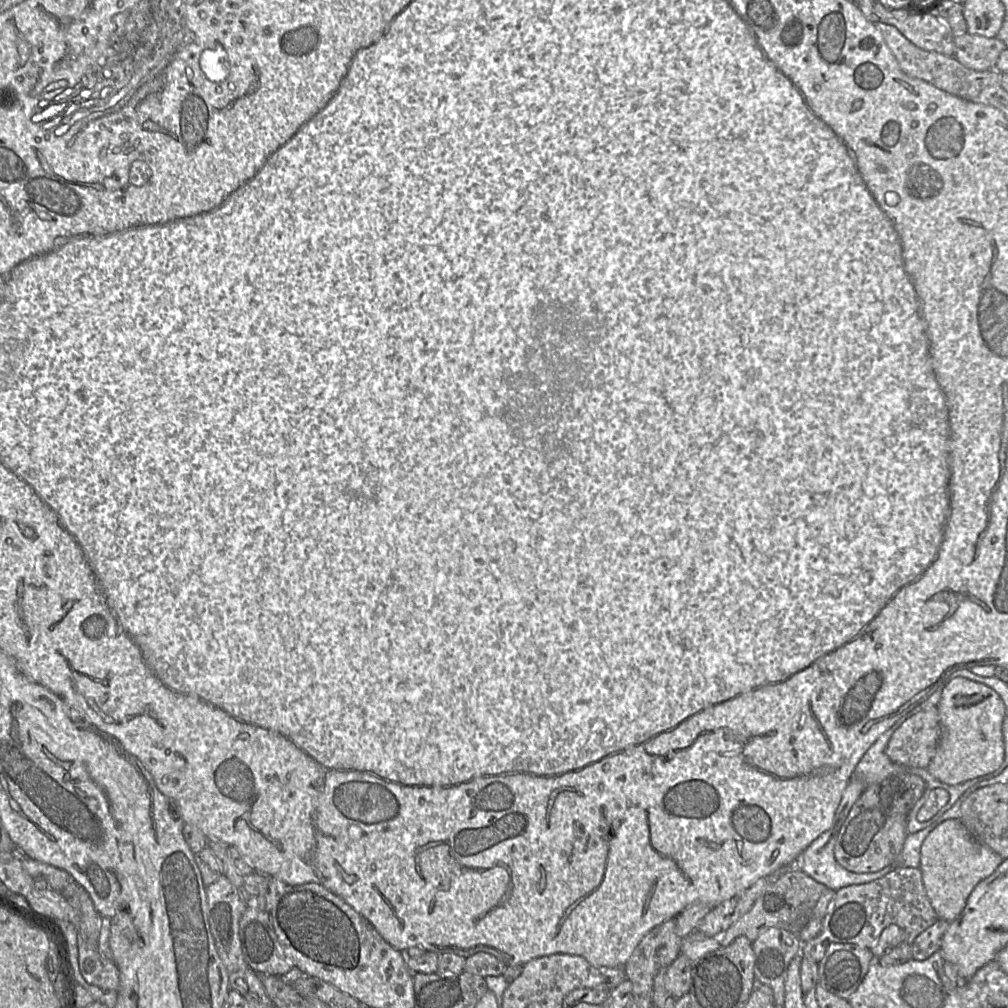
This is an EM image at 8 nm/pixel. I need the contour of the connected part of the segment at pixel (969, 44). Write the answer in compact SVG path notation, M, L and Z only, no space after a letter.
M968 32L955 35L955 58L965 67L975 71L986 71L995 68L1005 43L995 38L986 38Z

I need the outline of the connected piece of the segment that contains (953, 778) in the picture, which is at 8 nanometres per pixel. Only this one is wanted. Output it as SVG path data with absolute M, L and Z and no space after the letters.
M952 677L942 687L937 709L940 740L927 767L935 779L947 785L957 785L989 774L1002 765L1005 757L1002 725L1006 708L998 693L967 678Z

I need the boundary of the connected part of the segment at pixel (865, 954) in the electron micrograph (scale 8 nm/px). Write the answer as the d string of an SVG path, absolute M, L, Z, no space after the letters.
M831 943L818 963L819 983L843 999L857 990L875 959L869 948Z

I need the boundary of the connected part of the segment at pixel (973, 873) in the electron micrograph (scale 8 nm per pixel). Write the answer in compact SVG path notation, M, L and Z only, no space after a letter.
M959 819L938 824L924 839L920 849L920 872L926 895L938 919L954 921L963 911L974 887L991 875L1003 859L976 840Z

